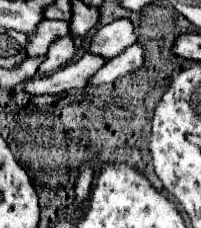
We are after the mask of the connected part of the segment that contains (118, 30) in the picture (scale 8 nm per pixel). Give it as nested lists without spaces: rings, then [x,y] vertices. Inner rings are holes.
[[[115,19],[113,23],[101,27],[95,33],[89,51],[111,59],[111,57],[119,55],[123,49],[131,47],[133,43],[137,43],[137,27],[133,25],[133,21],[131,19]]]

